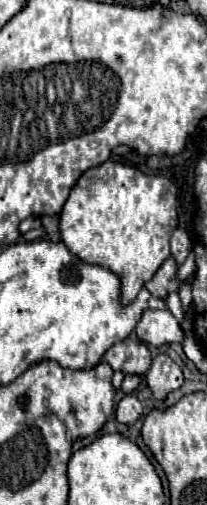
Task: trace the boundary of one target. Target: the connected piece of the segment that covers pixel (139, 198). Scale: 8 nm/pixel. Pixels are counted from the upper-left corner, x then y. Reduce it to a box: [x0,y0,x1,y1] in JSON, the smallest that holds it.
[60,162,178,304]

